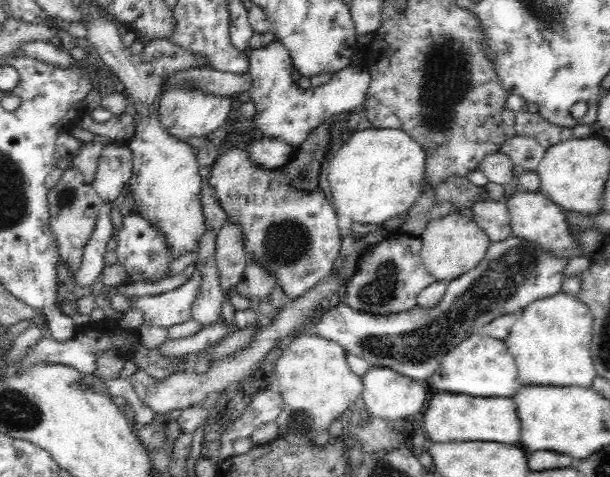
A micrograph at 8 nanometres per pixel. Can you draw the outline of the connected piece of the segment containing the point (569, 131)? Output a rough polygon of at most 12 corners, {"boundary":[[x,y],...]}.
{"boundary":[[516,114],[517,136],[535,139],[546,149],[571,138],[573,128],[542,115]]}

